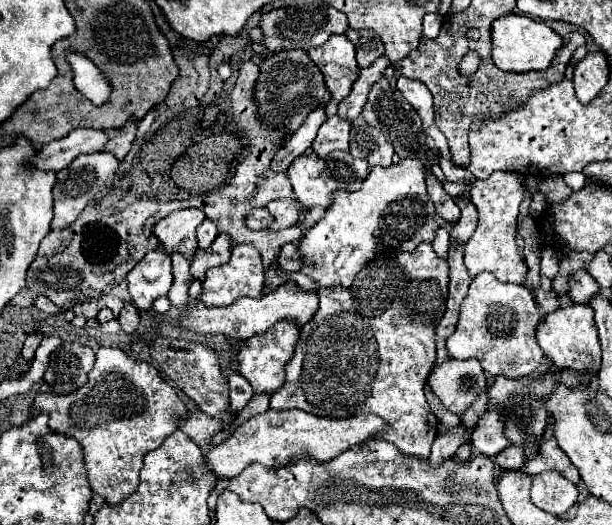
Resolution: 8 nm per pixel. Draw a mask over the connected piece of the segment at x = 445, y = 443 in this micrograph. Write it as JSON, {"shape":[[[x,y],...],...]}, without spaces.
{"shape":[[[459,424],[455,428],[447,430],[445,434],[439,434],[435,438],[435,442],[433,442],[433,450],[431,450],[431,458],[429,458],[431,464],[437,466],[443,458],[453,456],[461,444],[469,442],[469,434],[467,432],[469,432],[469,428],[463,426],[463,424]]]}

